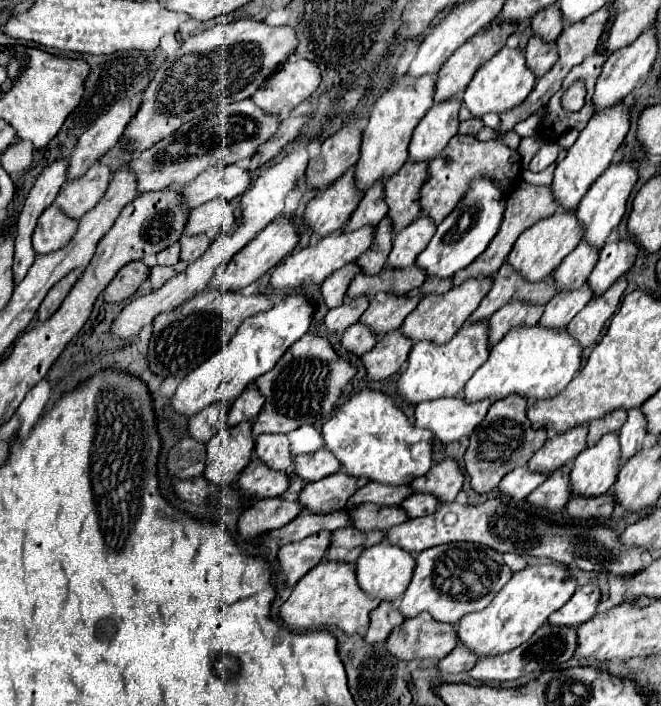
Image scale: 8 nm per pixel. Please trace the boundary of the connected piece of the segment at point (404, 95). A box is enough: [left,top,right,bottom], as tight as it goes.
[357,76,435,190]

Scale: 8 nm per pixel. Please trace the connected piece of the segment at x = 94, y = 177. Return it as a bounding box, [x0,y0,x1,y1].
[55,162,111,220]

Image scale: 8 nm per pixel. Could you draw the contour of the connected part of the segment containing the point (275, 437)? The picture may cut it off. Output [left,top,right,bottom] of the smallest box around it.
[255,434,291,472]

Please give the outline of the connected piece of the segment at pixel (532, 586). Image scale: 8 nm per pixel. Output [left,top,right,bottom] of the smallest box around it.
[457,564,577,656]

